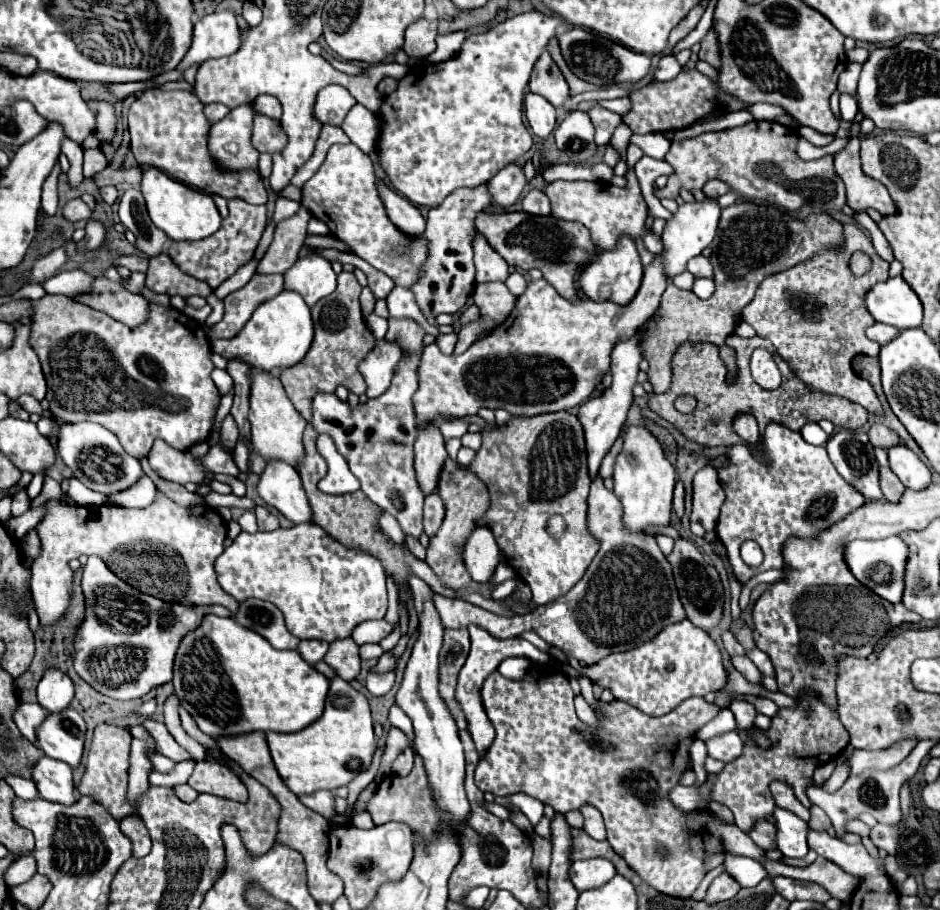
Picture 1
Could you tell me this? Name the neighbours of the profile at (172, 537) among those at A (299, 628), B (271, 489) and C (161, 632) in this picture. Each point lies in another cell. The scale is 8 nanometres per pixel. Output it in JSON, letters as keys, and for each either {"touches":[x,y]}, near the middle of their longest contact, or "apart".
{"A":{"touches":[218,580]},"B":"apart","C":{"touches":[135,587]}}

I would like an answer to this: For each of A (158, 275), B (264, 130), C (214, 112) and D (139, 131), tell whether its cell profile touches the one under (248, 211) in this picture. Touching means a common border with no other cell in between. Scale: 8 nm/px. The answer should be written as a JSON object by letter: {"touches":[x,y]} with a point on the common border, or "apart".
{"A":{"touches":[187,273]},"B":"apart","C":"apart","D":{"touches":[246,201]}}

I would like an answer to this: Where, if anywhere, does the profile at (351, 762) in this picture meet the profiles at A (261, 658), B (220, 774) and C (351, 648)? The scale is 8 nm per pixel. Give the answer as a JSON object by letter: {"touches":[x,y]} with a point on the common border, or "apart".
{"A":{"touches":[309,723]},"B":"apart","C":{"touches":[342,678]}}

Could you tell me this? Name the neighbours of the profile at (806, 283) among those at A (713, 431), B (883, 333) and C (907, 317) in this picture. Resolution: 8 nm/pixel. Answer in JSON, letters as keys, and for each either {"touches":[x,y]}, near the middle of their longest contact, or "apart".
{"A":{"touches":[806,383]},"B":{"touches":[869,337]},"C":{"touches":[864,298]}}

